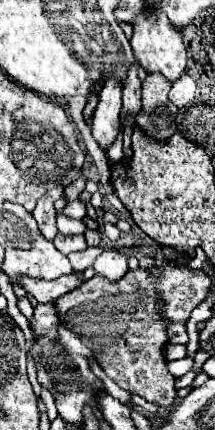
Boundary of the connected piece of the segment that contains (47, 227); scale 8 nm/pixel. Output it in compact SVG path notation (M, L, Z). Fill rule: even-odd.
M55 186L53 190L45 192L45 194L39 198L39 202L37 202L35 210L33 210L33 218L39 222L39 230L41 230L41 234L45 234L45 236L55 236L55 234L57 234L57 228L55 228L55 216L57 216L57 212L55 212L55 208L53 208L53 202L55 202L61 194L63 194L63 188L61 188L61 186Z

